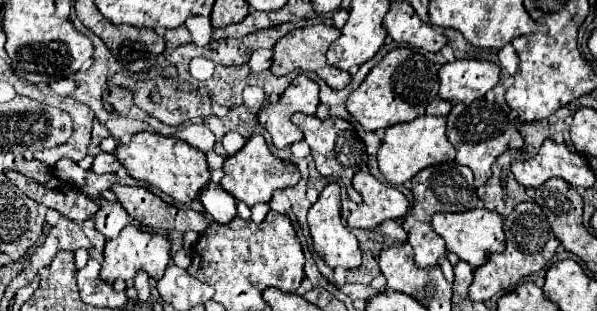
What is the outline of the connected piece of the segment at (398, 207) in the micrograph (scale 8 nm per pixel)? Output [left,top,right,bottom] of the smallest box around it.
[348,172,408,228]

